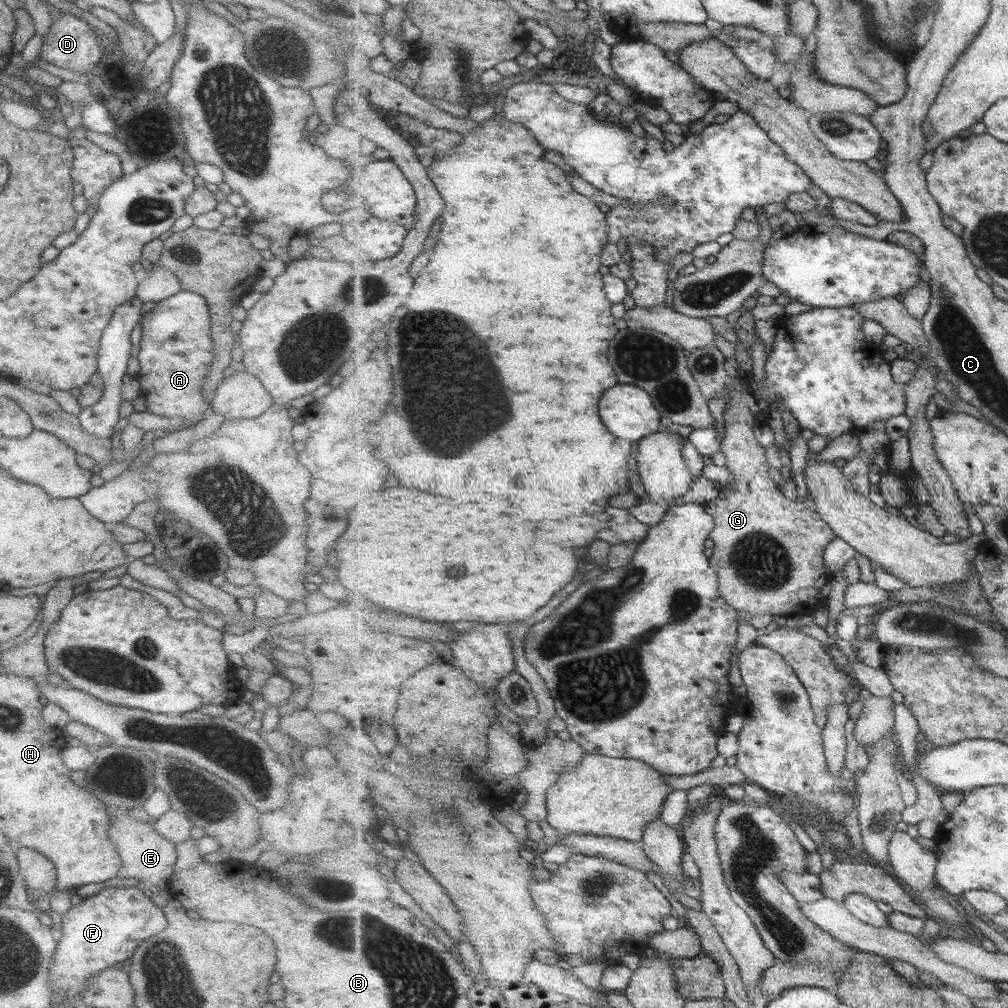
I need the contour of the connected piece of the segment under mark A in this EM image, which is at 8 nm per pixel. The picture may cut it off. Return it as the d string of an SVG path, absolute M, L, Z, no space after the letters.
M182 290L164 301L157 302L150 311L143 313L140 321L143 335L137 356L140 361L140 370L136 374L136 378L141 386L140 395L146 398L146 410L170 418L184 418L182 428L193 427L198 422L198 418L204 416L202 412L210 405L204 400L204 388L202 388L204 380L208 377L212 359L214 359L209 306L204 297Z

